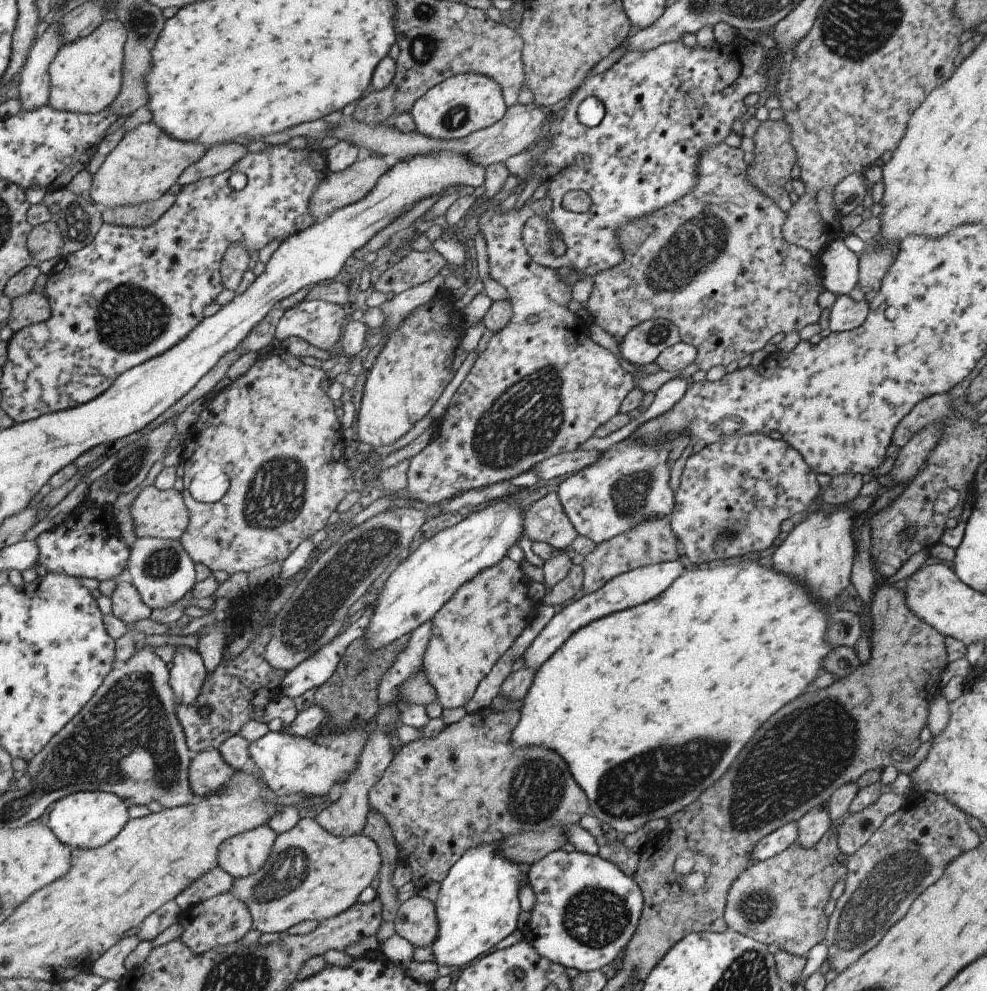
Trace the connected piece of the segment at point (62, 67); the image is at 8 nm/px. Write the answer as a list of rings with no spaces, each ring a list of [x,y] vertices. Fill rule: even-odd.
[[[112,19],[99,23],[83,38],[63,45],[51,59],[50,65],[48,66],[49,86],[46,104],[56,111],[82,115],[96,115],[101,111],[105,111],[120,91],[125,41],[125,27],[117,19]]]

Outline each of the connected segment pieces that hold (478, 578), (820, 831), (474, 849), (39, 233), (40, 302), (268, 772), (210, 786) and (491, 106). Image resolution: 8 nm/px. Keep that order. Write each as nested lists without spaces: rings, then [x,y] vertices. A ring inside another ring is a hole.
[[[505,555],[499,562],[481,569],[472,579],[463,582],[453,596],[433,615],[429,640],[426,640],[421,657],[422,675],[436,692],[442,708],[457,708],[474,693],[477,683],[485,678],[493,663],[511,646],[521,631],[531,622],[541,603],[536,605],[527,595],[529,579],[523,574],[519,563]]]
[[[823,803],[809,809],[796,821],[796,840],[802,847],[810,847],[825,834],[830,827],[827,804]]]
[[[482,840],[481,843],[472,845],[469,849],[466,848],[457,862],[449,867],[445,878],[441,880],[434,901],[437,932],[429,948],[432,952],[432,960],[437,966],[465,966],[467,962],[471,963],[476,960],[475,958],[487,954],[499,940],[503,940],[515,930],[517,915],[520,911],[516,894],[521,873],[527,874],[526,870],[526,867],[520,867],[505,859],[500,854],[498,842],[487,843]]]
[[[44,222],[32,227],[26,236],[27,250],[37,262],[51,260],[61,254],[63,241],[54,222]]]
[[[29,291],[11,300],[11,311],[6,324],[14,333],[30,324],[46,321],[49,317],[50,308],[47,299],[39,293]]]
[[[368,724],[357,726],[355,729],[337,729],[329,731],[326,734],[317,733],[313,739],[309,737],[298,737],[293,735],[284,735],[279,732],[268,731],[259,740],[249,743],[248,753],[250,756],[249,765],[254,762],[255,768],[261,771],[261,776],[268,786],[278,796],[290,794],[300,794],[308,798],[315,796],[327,796],[327,792],[335,786],[345,782],[348,776],[356,769],[358,765],[358,756],[361,754],[364,743],[369,738]]]
[[[217,749],[192,754],[188,764],[188,785],[197,797],[221,793],[236,771],[226,765]]]
[[[463,73],[450,76],[426,90],[411,105],[408,113],[412,116],[415,132],[432,139],[448,141],[491,126],[507,109],[501,87],[495,81],[479,73]]]

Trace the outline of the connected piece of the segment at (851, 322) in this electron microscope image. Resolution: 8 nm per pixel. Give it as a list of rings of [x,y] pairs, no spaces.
[[[837,295],[829,310],[828,328],[830,332],[856,329],[865,320],[868,310],[869,305],[865,300],[854,302],[849,295]]]

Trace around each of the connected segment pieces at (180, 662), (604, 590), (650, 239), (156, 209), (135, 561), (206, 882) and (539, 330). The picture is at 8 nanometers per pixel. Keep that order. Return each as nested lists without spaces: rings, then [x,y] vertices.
[[[175,645],[171,668],[168,671],[175,706],[191,705],[200,693],[207,675],[199,653],[192,647]]]
[[[665,561],[664,563],[647,565],[646,567],[637,567],[609,579],[601,588],[584,595],[579,600],[555,613],[555,616],[549,620],[549,623],[522,652],[524,664],[522,668],[536,671],[539,665],[545,662],[572,632],[575,632],[575,630],[585,626],[592,620],[655,598],[679,576],[682,570],[683,568],[679,561]]]
[[[725,142],[705,147],[700,150],[696,162],[696,185],[683,196],[676,198],[664,208],[657,209],[651,217],[641,218],[641,222],[633,222],[633,226],[639,226],[641,230],[641,243],[633,248],[625,248],[625,254],[620,254],[622,259],[612,269],[597,273],[592,285],[592,291],[584,303],[585,309],[593,318],[595,324],[601,326],[615,342],[620,343],[626,332],[631,327],[641,324],[649,319],[666,318],[678,328],[680,340],[683,343],[693,345],[696,350],[696,357],[693,363],[701,370],[709,370],[711,366],[718,364],[729,364],[733,360],[739,360],[747,354],[753,354],[761,350],[767,341],[775,334],[787,334],[787,332],[798,332],[807,324],[817,323],[820,315],[820,308],[817,306],[816,298],[825,288],[821,283],[819,275],[819,264],[817,256],[804,248],[785,242],[781,236],[781,227],[784,223],[786,213],[783,212],[769,197],[762,194],[746,181],[747,165],[743,162],[743,151],[730,147]]]
[[[175,182],[157,200],[147,201],[138,205],[105,208],[101,213],[103,223],[121,227],[151,226],[173,204],[181,186]]]
[[[137,537],[129,549],[125,576],[150,610],[171,606],[195,584],[194,562],[178,540]]]
[[[219,866],[191,881],[175,898],[181,912],[190,906],[230,892],[232,878]]]
[[[545,195],[538,200],[526,200],[521,208],[501,210],[500,202],[490,202],[490,205],[483,211],[477,219],[476,226],[481,232],[483,240],[485,240],[485,252],[487,255],[487,266],[489,278],[492,278],[505,288],[512,308],[512,319],[507,326],[498,330],[494,335],[491,335],[490,340],[483,352],[473,362],[469,372],[463,378],[454,394],[451,396],[445,412],[441,416],[441,422],[435,430],[435,434],[429,440],[427,445],[416,455],[410,458],[407,471],[407,490],[409,498],[405,500],[418,500],[425,504],[435,504],[435,502],[446,501],[453,497],[459,496],[472,488],[489,486],[496,482],[503,482],[529,471],[537,463],[540,463],[546,458],[560,455],[577,449],[580,444],[583,444],[593,431],[605,421],[608,421],[613,415],[617,414],[621,400],[625,398],[625,394],[631,390],[635,384],[629,372],[621,368],[617,356],[613,355],[608,349],[597,345],[589,337],[589,329],[585,321],[577,314],[569,311],[569,306],[565,304],[571,302],[571,287],[566,283],[564,278],[559,278],[555,273],[555,269],[538,265],[530,259],[530,256],[525,250],[522,241],[522,228],[525,221],[529,218],[548,219],[548,214],[551,211],[552,200],[550,196]]]

